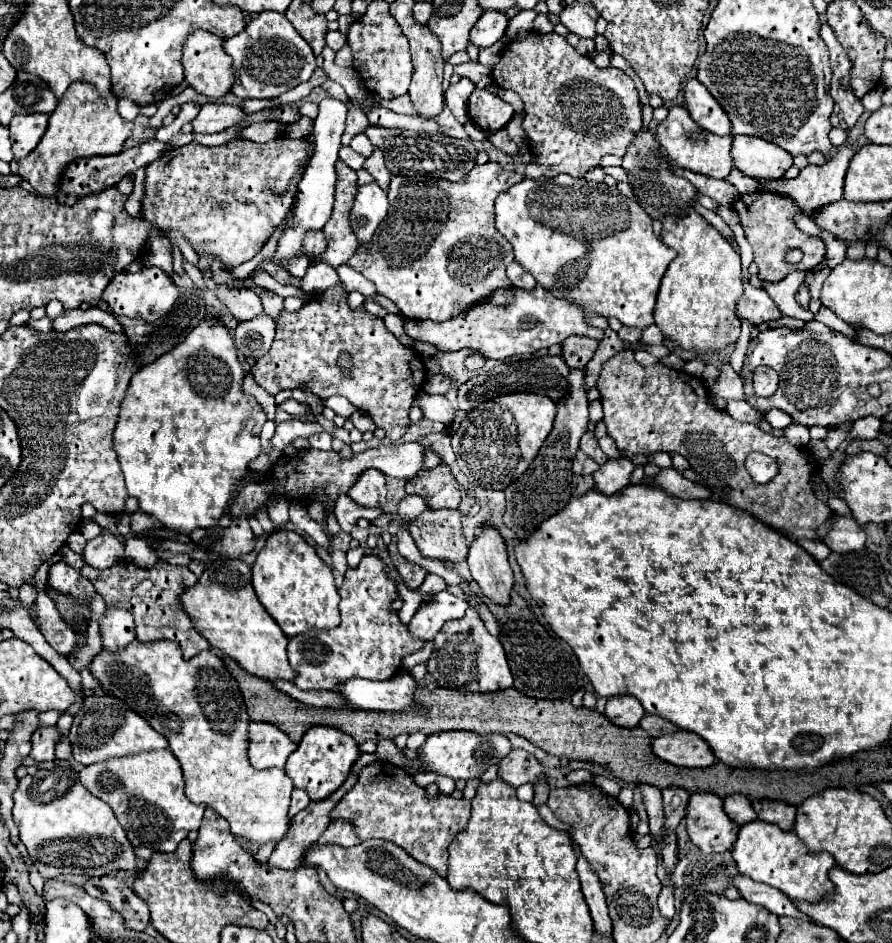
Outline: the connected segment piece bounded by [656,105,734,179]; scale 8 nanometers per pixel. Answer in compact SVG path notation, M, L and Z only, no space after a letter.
M670 107L668 117L656 127L656 135L660 145L666 149L668 157L682 169L702 173L714 179L726 179L728 173L732 171L732 157L730 157L730 145L732 137L728 135L714 135L710 131L704 131L700 125L692 121L688 111L684 107Z

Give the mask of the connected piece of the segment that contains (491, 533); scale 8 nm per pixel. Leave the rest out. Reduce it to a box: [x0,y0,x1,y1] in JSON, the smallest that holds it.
[468,523,514,605]

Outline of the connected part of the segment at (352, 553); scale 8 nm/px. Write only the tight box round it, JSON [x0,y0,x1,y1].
[346,547,364,569]

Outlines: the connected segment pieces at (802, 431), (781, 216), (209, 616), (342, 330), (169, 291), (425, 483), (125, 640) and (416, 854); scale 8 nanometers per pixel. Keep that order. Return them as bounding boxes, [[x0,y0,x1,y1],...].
[[784,424,810,447],[734,191,826,281],[180,559,296,681],[250,283,426,441],[102,267,178,323],[404,463,460,509],[98,607,136,651],[330,763,470,877]]

